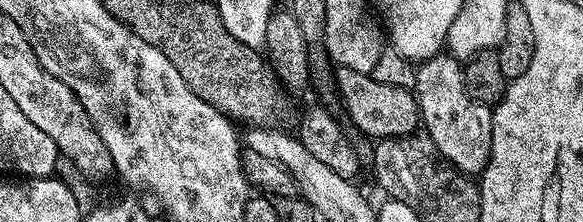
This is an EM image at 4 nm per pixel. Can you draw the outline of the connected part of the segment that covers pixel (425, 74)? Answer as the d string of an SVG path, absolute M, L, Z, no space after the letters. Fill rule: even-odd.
M441 53L421 62L416 72L415 90L420 100L423 126L428 126L427 138L458 170L469 177L480 177L492 156L492 112L489 104L481 103L464 84L461 60L450 53Z

